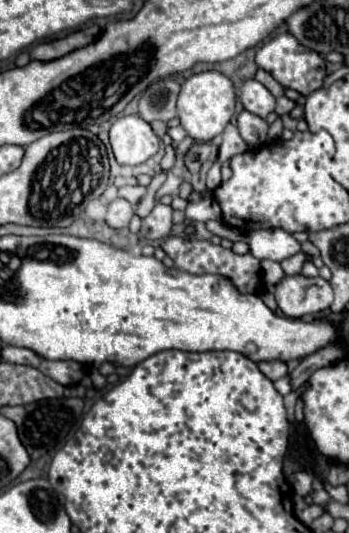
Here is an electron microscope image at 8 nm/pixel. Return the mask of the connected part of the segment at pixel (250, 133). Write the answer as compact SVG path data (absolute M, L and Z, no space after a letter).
M250 111L238 115L238 131L248 147L260 147L268 139L268 123Z

